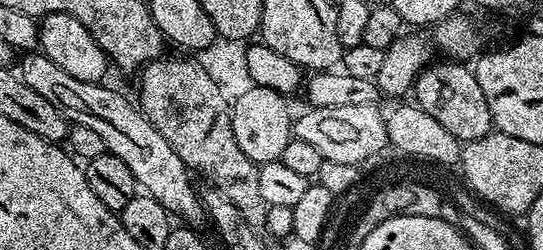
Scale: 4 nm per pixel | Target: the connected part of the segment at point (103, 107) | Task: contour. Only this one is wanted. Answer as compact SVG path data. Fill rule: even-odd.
M27 54L18 61L17 71L25 86L42 94L71 124L86 126L95 131L101 142L105 142L108 152L112 152L133 174L136 185L146 195L157 198L172 217L179 216L184 225L196 230L205 224L205 209L200 189L195 189L192 173L185 162L177 158L177 150L161 138L157 126L149 122L134 103L131 104L115 88L106 88L106 83L80 82L78 78L69 78L65 70L53 66L49 58L42 54ZM24 58L24 60L23 60Z

